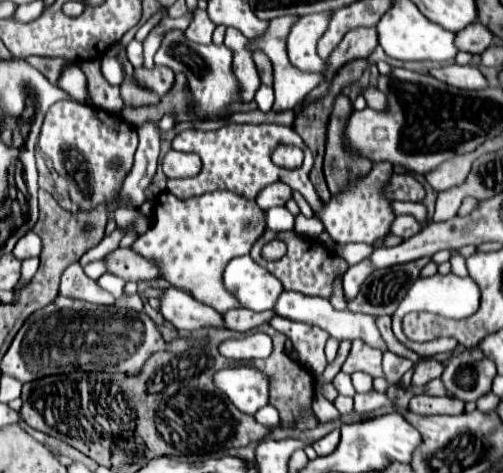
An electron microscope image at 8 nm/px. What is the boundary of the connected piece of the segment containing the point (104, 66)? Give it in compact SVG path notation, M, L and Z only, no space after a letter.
M105 56L101 60L101 70L103 70L103 76L111 82L111 84L121 84L125 80L125 68L123 68L123 62L119 58L109 58Z

